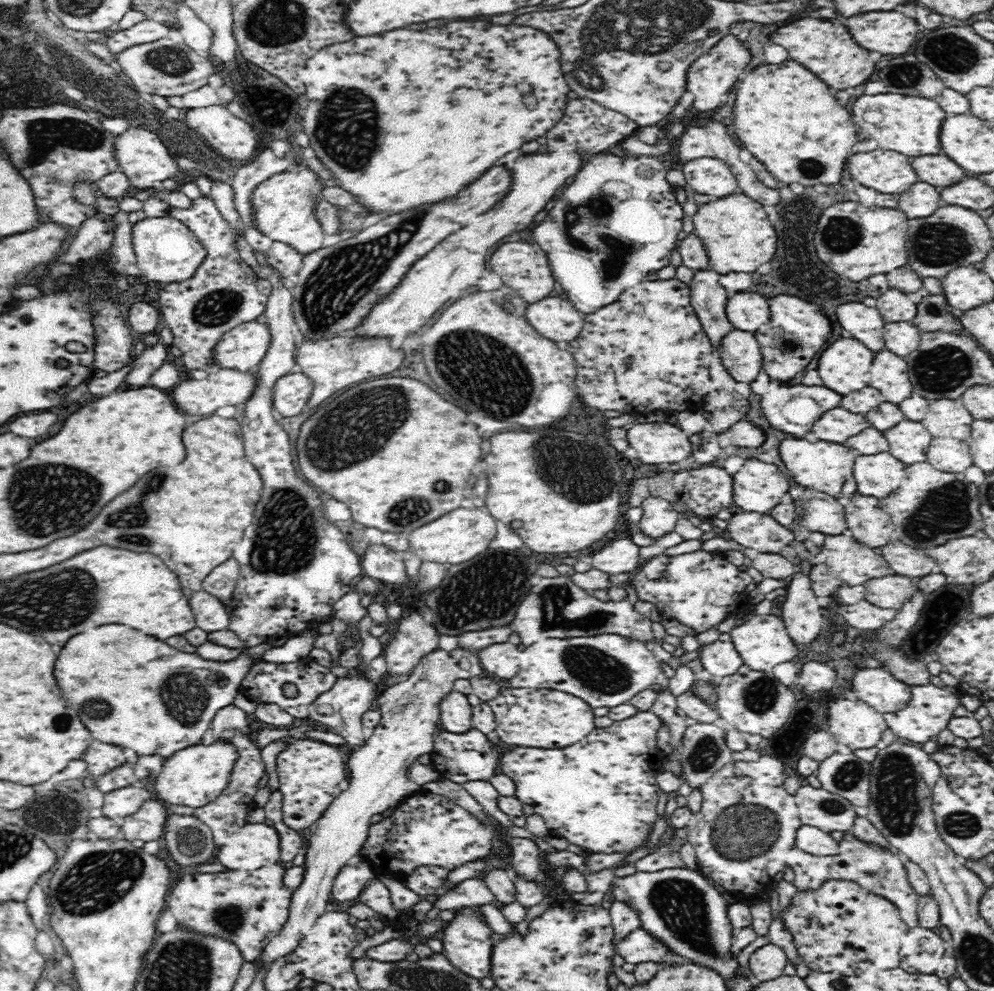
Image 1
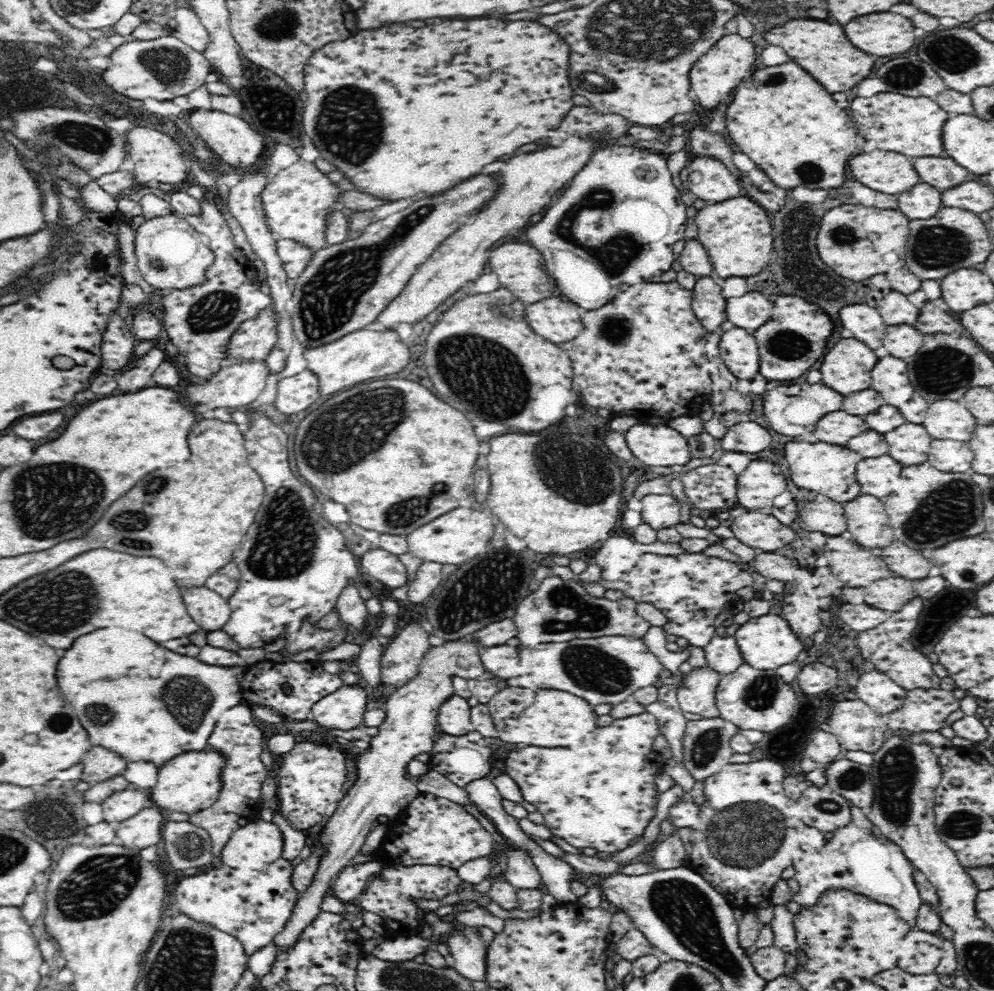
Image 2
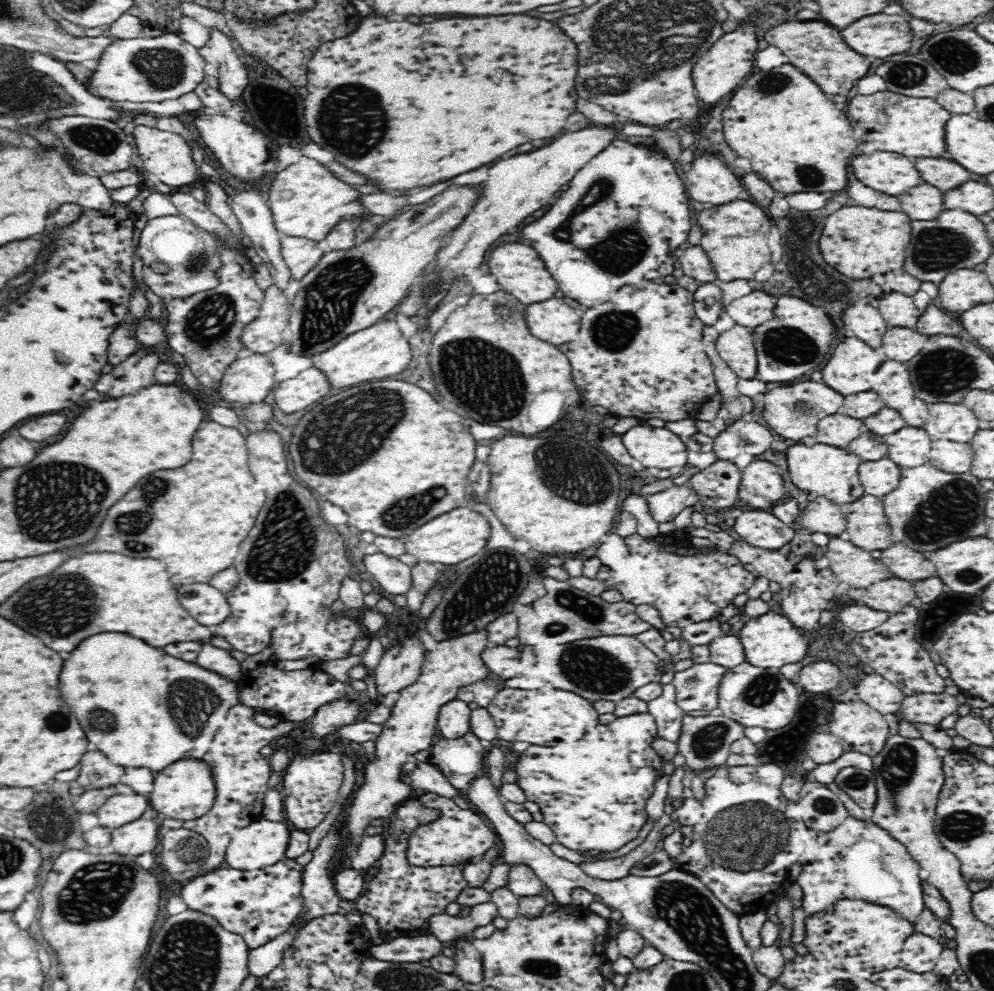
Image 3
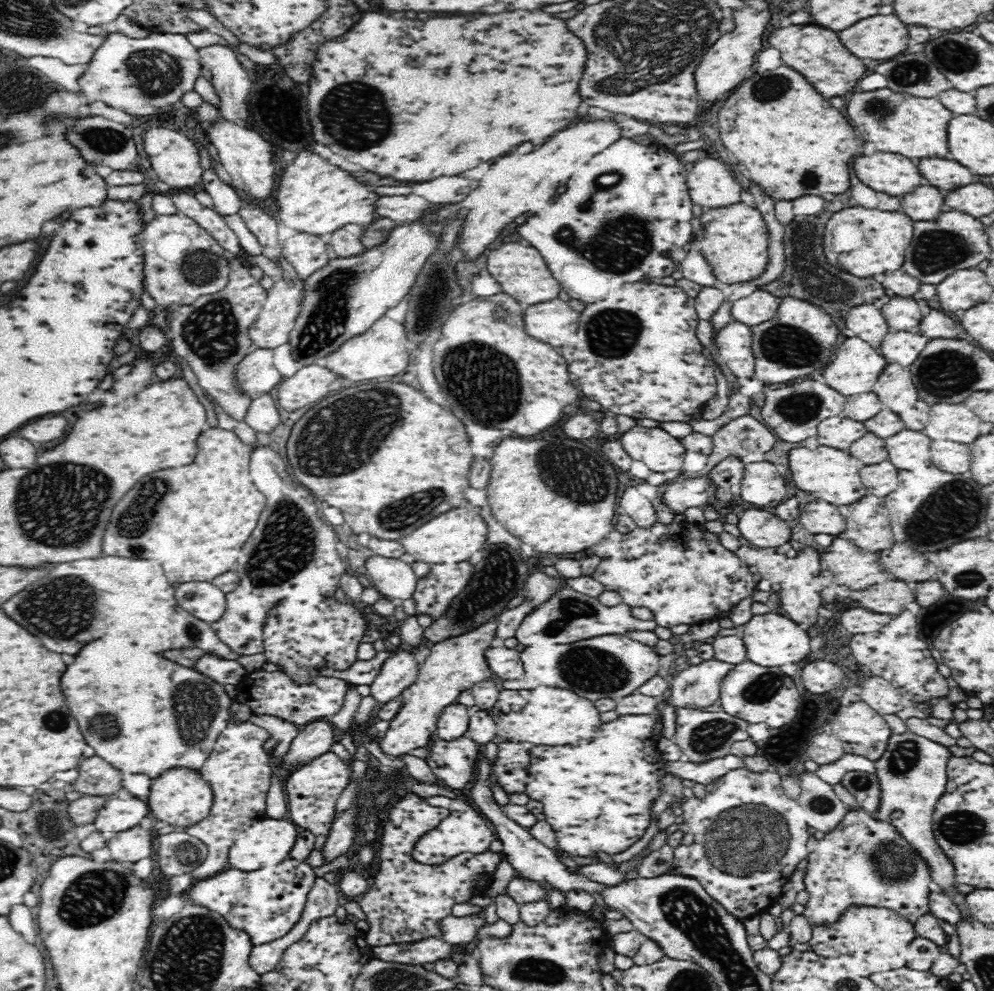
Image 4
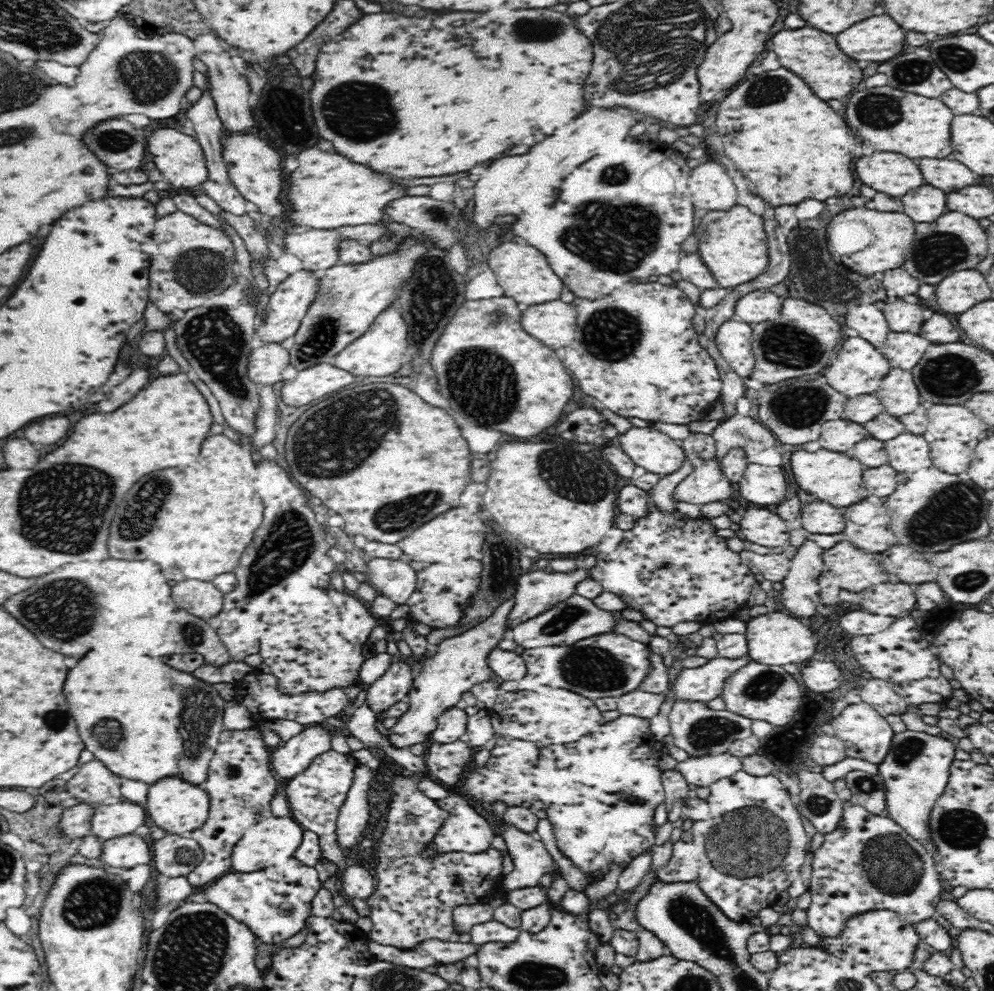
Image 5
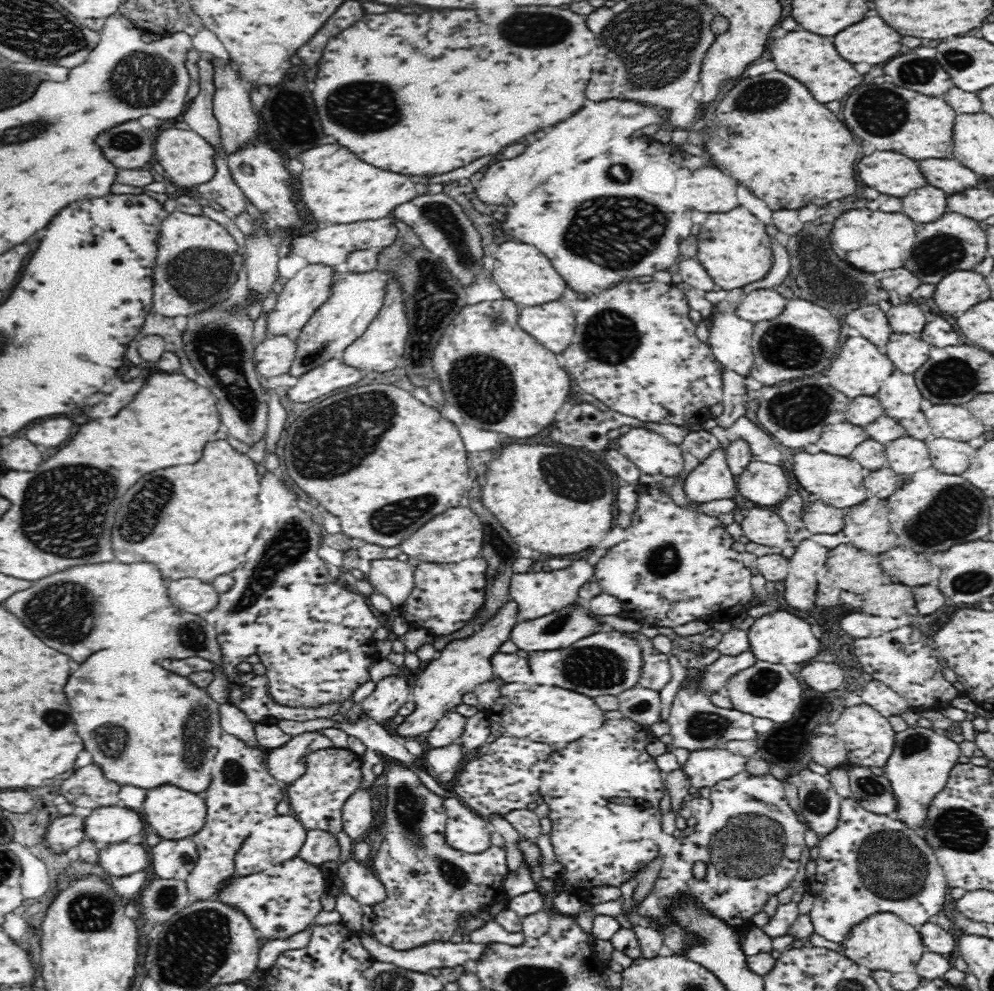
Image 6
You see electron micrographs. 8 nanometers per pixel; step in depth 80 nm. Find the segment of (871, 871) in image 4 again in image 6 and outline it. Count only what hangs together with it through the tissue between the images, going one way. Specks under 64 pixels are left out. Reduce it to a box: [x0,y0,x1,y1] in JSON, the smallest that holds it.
[806,797,952,941]

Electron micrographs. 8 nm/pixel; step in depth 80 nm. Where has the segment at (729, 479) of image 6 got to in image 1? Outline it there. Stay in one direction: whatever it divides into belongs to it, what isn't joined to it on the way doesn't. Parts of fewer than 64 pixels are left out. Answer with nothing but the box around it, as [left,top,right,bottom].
[633,497,683,542]

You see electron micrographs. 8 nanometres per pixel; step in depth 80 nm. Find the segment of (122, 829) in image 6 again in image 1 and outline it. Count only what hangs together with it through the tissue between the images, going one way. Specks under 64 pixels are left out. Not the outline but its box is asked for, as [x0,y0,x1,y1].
[102,785,151,819]

